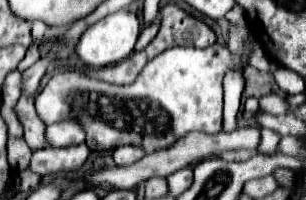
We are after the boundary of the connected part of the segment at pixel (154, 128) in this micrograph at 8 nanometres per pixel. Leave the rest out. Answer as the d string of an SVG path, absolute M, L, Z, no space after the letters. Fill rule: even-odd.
M175 46L153 58L143 74L129 86L89 80L77 70L59 72L37 94L35 108L47 126L59 120L81 122L91 150L109 152L117 146L133 144L141 146L145 154L153 154L173 146L189 132L221 132L223 76L229 66L243 70L243 62L235 60L227 46Z

